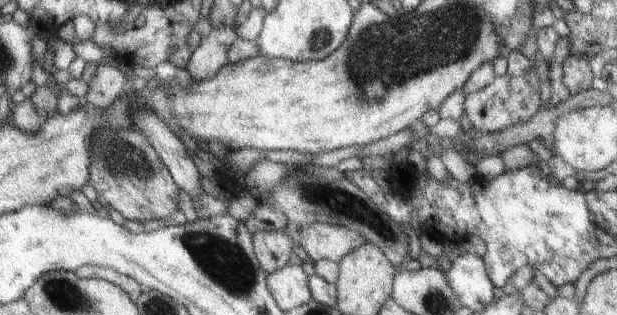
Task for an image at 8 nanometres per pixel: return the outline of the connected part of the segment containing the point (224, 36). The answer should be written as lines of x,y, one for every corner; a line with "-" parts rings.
213,27
208,36
202,35
199,45
193,49
187,72
194,80
211,79
231,62
229,50
241,36
234,27

